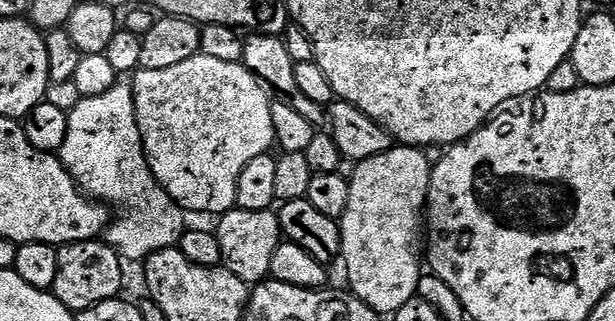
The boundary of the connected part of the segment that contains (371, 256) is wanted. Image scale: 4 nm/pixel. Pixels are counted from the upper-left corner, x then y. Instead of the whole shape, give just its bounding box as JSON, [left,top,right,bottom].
[338,146,430,304]

